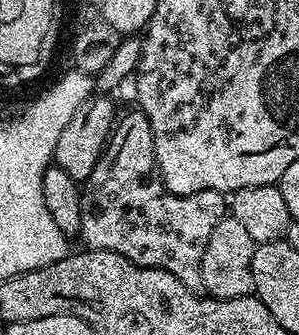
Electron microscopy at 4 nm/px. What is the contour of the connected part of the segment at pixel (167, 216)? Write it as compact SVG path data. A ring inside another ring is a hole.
M140 111L134 113L126 113L117 118L116 124L109 136L109 141L102 152L102 156L95 165L89 178L81 186L82 194L82 214L80 215L80 241L86 249L103 249L104 251L112 251L119 253L128 258L132 263L143 265L149 269L163 269L172 275L176 275L176 279L180 279L180 283L184 283L184 287L195 291L202 289L202 260L204 259L204 247L208 247L208 239L212 235L212 231L216 227L216 223L220 223L223 217L228 213L228 201L223 194L216 191L196 191L196 195L176 195L166 190L166 185L162 182L161 175L158 174L158 164L156 163L156 155L154 154L154 140L152 139L152 127L148 123L148 119Z

